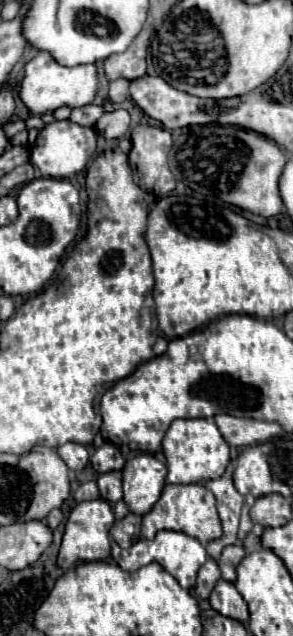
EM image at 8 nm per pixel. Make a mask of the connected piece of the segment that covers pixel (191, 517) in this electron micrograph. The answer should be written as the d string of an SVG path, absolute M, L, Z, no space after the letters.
M165 485L161 499L155 503L155 507L147 515L143 515L141 535L145 539L153 539L155 533L161 529L187 533L199 539L201 545L207 545L209 541L219 539L223 535L223 529L221 529L221 519L217 513L215 495L203 485Z

